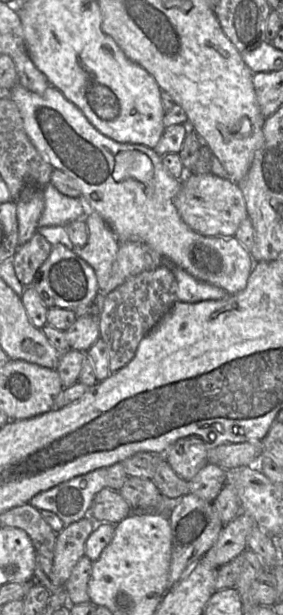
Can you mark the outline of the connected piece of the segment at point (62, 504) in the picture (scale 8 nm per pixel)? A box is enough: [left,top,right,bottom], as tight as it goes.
[29,468,106,526]

